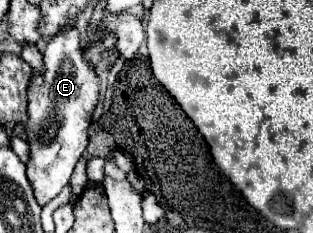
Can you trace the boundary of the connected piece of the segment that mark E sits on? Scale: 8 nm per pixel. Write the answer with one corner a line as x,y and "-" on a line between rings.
74,22
64,26
58,34
54,34
44,50
44,72
32,70
32,76
28,82
28,120
24,124
24,130
30,146
30,160
26,164
26,176
32,184
34,198
40,206
46,206
68,184
76,162
88,148
88,130
100,100
100,76
96,68
84,60
84,50
80,46
80,40
82,38

